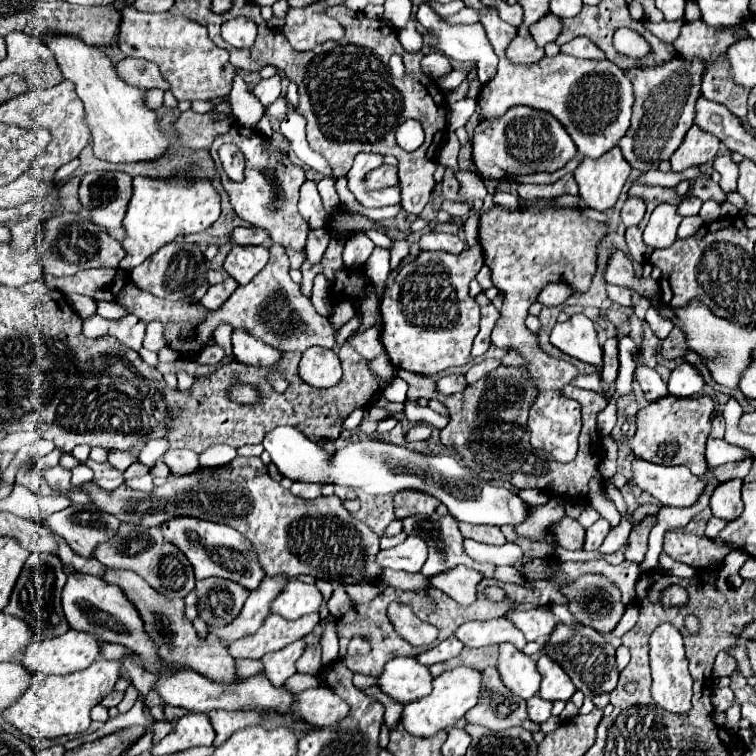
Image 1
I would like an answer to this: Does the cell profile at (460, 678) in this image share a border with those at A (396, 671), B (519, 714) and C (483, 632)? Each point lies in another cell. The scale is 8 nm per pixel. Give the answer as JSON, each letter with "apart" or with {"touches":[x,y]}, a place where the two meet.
{"A":{"touches":[424,696]},"B":{"touches":[478,696]},"C":"apart"}

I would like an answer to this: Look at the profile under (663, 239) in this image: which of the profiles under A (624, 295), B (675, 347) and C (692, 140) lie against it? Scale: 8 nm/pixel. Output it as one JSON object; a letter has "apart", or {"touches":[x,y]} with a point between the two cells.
{"A":"apart","B":"apart","C":"apart"}

